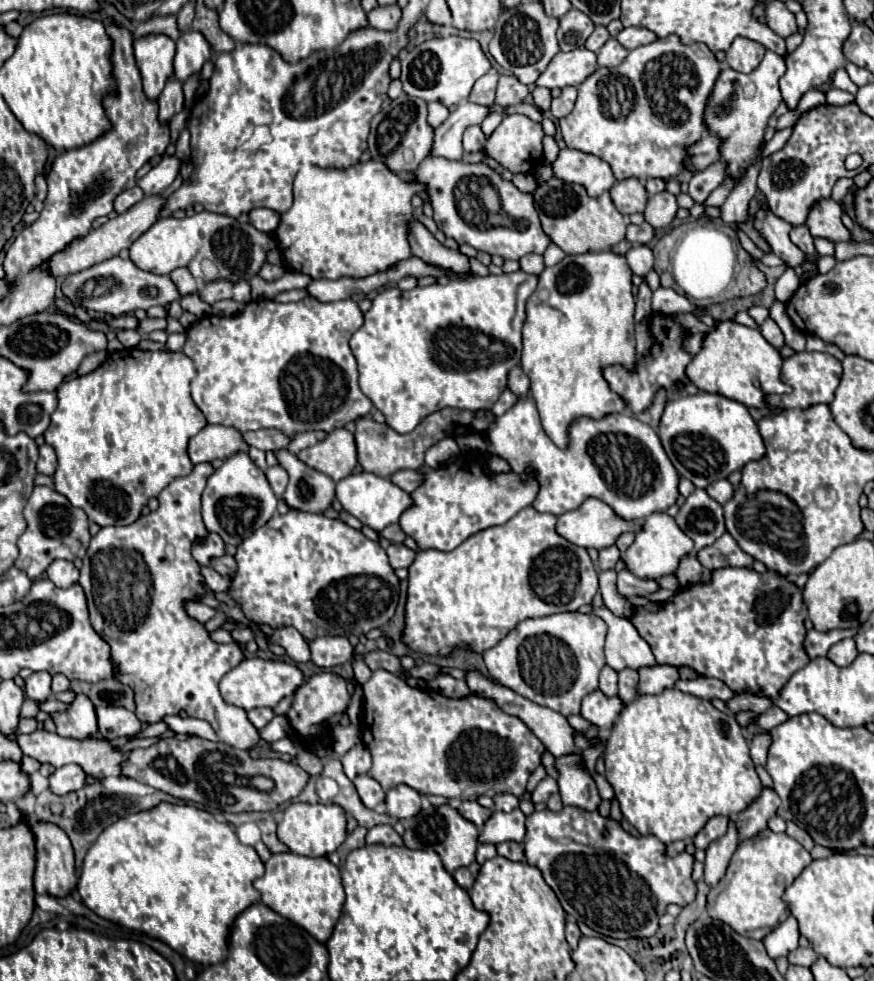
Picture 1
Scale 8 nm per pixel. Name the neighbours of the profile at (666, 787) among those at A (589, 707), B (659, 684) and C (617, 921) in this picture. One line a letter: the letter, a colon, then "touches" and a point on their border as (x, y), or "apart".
A: touches (617, 717)
B: touches (657, 693)
C: touches (654, 837)

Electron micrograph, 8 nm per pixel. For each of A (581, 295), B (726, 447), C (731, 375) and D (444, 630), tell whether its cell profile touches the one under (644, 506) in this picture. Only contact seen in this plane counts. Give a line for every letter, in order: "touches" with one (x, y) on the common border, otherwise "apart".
A: touches (568, 426)
B: touches (666, 453)
C: apart
D: touches (544, 512)

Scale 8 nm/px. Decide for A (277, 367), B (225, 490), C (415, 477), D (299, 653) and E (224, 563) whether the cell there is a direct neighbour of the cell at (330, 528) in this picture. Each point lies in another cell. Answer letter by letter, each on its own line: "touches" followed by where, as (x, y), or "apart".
A: apart
B: touches (258, 529)
C: apart
D: touches (296, 629)
E: touches (236, 568)

